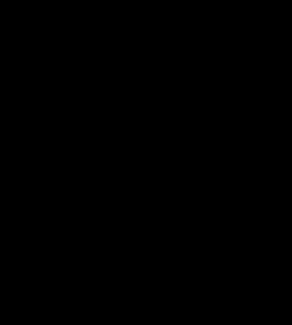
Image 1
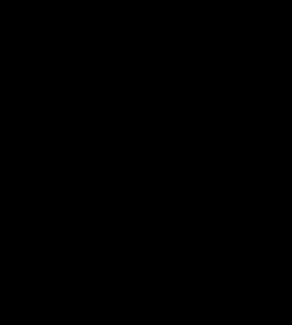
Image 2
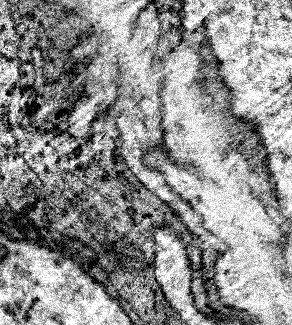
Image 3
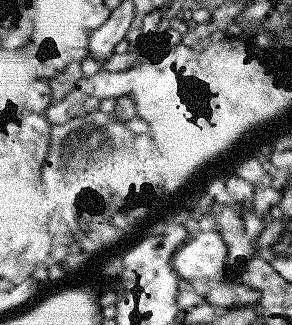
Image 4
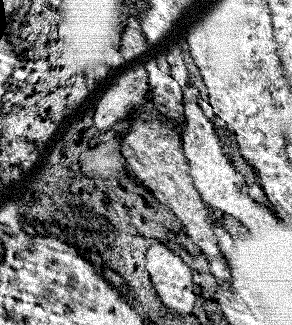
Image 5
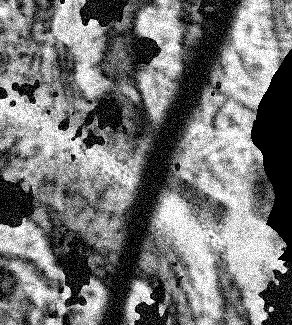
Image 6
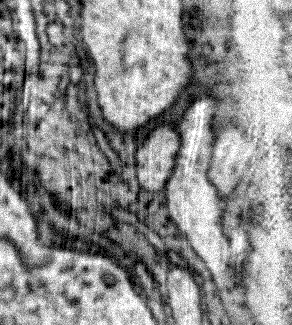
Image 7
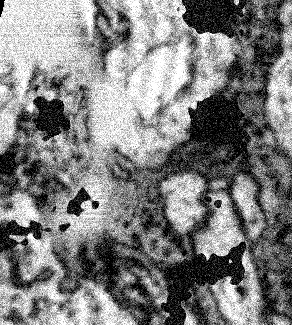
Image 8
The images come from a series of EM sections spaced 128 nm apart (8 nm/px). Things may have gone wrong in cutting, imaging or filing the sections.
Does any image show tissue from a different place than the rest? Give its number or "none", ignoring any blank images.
4

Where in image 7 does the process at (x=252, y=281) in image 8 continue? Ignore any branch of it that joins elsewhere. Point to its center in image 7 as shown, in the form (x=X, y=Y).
(x=190, y=200)

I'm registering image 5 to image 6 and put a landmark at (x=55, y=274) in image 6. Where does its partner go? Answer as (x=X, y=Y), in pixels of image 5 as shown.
(x=31, y=242)

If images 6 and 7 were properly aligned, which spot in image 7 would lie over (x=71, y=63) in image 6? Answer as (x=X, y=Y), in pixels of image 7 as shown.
(x=86, y=36)

